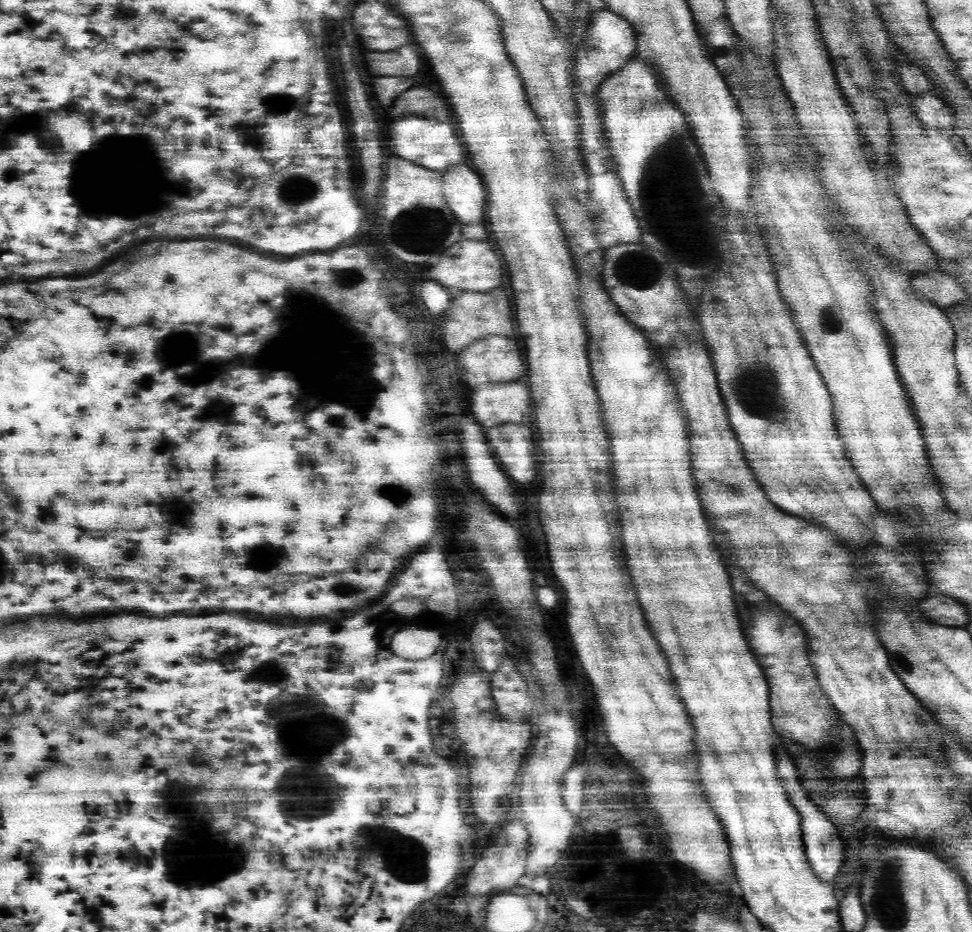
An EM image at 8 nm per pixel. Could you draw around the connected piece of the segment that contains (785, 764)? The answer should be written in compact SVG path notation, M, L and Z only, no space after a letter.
M782 744L777 746L777 752L777 758L779 758L777 762L779 775L785 780L785 785L789 788L791 801L797 805L797 809L801 812L807 855L812 863L814 872L824 880L834 880L841 872L844 863L844 847L838 836L838 831L836 831L836 828L830 823L828 817L814 803L806 800L806 789L798 784L798 778L796 778L796 772L794 772L794 765L790 763L790 757L788 757L788 754L785 754Z

